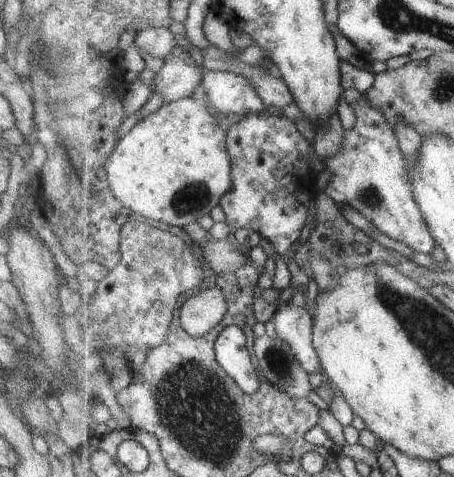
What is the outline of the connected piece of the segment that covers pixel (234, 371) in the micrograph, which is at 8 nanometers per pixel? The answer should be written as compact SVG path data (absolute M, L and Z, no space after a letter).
M229 326L219 336L216 352L221 367L235 378L242 390L255 394L263 388L247 344L246 331L241 326Z

